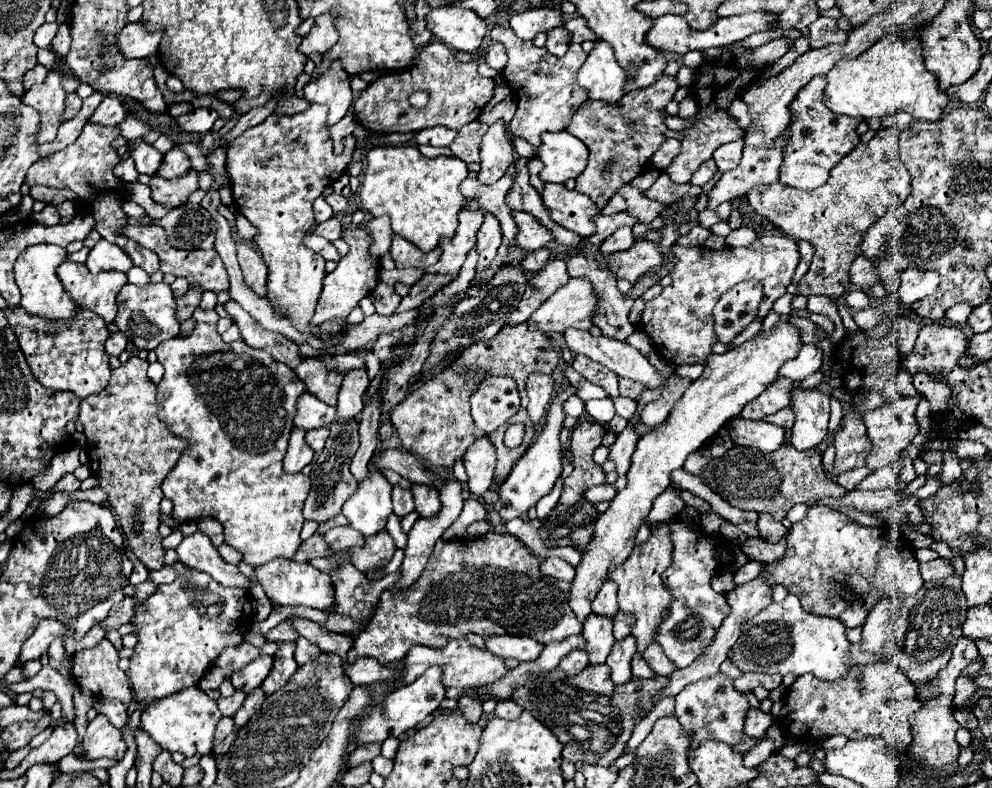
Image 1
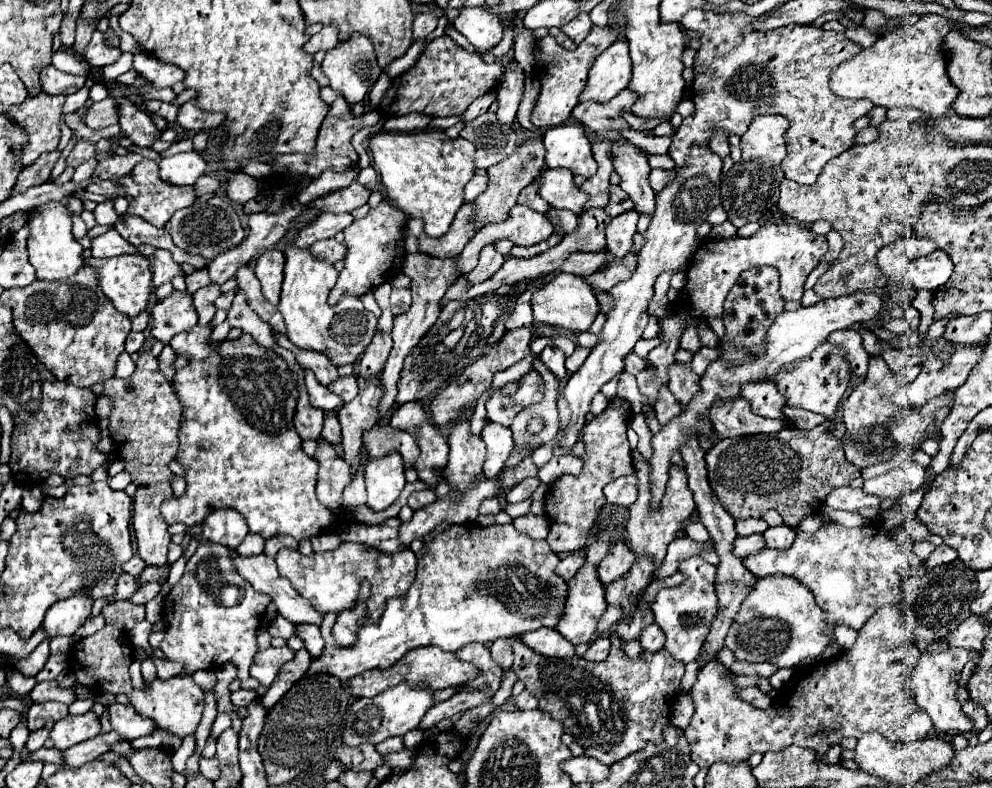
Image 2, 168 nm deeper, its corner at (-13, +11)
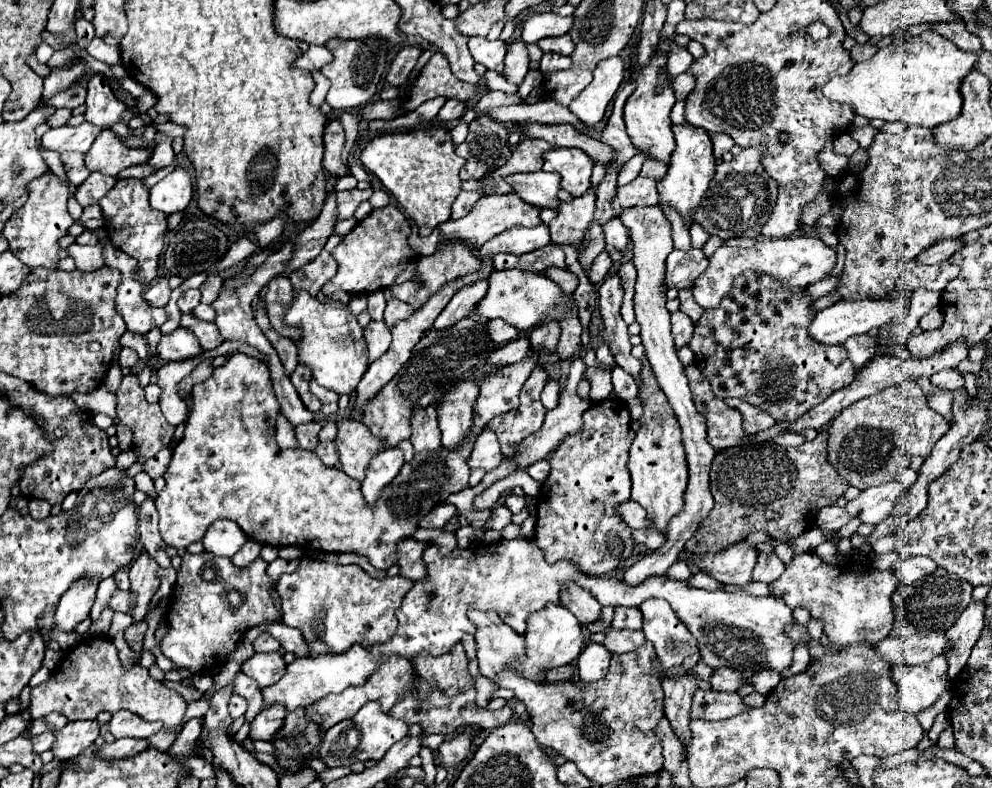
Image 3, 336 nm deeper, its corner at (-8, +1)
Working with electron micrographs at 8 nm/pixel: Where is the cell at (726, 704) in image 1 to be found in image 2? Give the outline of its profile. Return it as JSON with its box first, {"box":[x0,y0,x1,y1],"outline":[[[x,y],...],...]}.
{"box":[686,605,932,767],"outline":[[[886,605],[880,607],[868,623],[858,631],[858,639],[854,647],[840,657],[832,657],[828,661],[820,661],[808,667],[798,669],[796,677],[780,693],[780,701],[772,709],[756,709],[738,697],[738,687],[732,683],[732,677],[726,673],[726,667],[718,661],[710,661],[698,673],[698,681],[690,689],[690,697],[694,701],[696,713],[686,727],[686,739],[692,747],[692,759],[698,767],[710,767],[712,763],[724,759],[730,763],[746,761],[752,753],[766,753],[766,751],[780,751],[788,745],[800,745],[814,749],[818,759],[822,759],[824,751],[840,743],[842,737],[862,737],[866,731],[878,731],[888,741],[916,741],[924,739],[932,731],[932,719],[924,709],[912,701],[912,695],[906,691],[908,673],[912,673],[912,665],[916,665],[916,657],[920,651],[916,647],[914,635],[904,627],[900,605]]]}

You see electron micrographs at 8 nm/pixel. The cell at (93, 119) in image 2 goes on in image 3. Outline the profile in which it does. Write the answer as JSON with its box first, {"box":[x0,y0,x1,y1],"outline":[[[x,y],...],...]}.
{"box":[41,121,101,153],"outline":[[[85,121],[85,123],[77,125],[77,127],[63,125],[63,127],[57,127],[57,129],[49,129],[43,135],[41,141],[43,141],[45,149],[57,151],[57,153],[65,153],[65,151],[87,153],[99,133],[101,133],[99,127]]]}

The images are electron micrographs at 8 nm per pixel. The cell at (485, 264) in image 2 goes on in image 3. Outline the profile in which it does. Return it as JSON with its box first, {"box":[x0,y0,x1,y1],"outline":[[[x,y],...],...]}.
{"box":[435,279,487,329],"outline":[[[487,279],[461,289],[449,303],[447,307],[439,313],[439,317],[435,319],[435,329],[447,329],[453,327],[459,319],[471,315],[473,307],[485,297],[487,293]]]}

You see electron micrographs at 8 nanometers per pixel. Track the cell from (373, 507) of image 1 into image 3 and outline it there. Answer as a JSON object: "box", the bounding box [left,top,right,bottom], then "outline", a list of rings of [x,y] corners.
{"box":[361,447,403,503],"outline":[[[397,447],[387,449],[385,453],[379,453],[375,459],[371,459],[371,467],[367,467],[367,475],[361,483],[361,491],[369,503],[373,503],[381,495],[383,487],[397,477],[401,465],[403,451]]]}

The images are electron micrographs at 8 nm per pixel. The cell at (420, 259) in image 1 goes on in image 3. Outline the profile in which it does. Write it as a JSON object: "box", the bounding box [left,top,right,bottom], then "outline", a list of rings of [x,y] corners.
{"box":[441,193,541,247],"outline":[[[505,193],[505,195],[489,195],[489,197],[481,197],[475,205],[475,209],[463,217],[463,219],[449,219],[445,223],[441,223],[441,239],[461,239],[467,241],[469,245],[481,247],[485,241],[489,241],[493,235],[499,235],[511,227],[535,227],[541,223],[539,219],[539,207],[531,207],[529,203],[523,203],[523,199],[519,199],[519,195],[515,193]]]}

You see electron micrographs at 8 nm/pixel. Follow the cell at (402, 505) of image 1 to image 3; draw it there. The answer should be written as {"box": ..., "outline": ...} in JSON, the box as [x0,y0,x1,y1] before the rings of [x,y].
{"box":[419,503,457,529],"outline":[[[441,503],[441,505],[437,505],[427,517],[423,517],[423,521],[421,521],[419,525],[421,525],[421,527],[427,527],[427,529],[443,529],[445,523],[447,523],[455,513],[457,513],[455,505],[451,505],[451,503]]]}

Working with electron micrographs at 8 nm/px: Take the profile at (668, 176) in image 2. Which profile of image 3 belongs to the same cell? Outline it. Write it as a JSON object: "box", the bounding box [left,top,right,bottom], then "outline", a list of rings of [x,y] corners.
{"box":[613,175,659,217],"outline":[[[639,175],[629,185],[617,189],[613,211],[615,211],[615,217],[619,217],[621,211],[627,207],[649,207],[649,205],[659,205],[657,181]]]}

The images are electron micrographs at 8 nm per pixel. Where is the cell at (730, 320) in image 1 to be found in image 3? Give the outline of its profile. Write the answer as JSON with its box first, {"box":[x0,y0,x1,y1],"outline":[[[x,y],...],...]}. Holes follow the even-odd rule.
{"box":[689,271,855,421],"outline":[[[747,271],[747,275],[739,275],[735,279],[731,291],[721,299],[715,311],[705,311],[701,319],[695,323],[695,333],[689,343],[691,351],[695,353],[695,367],[705,375],[711,383],[711,389],[717,399],[739,397],[753,407],[761,407],[767,411],[775,421],[795,421],[811,407],[825,401],[837,389],[847,387],[855,379],[853,363],[847,355],[843,345],[821,345],[815,343],[807,335],[807,325],[815,319],[813,299],[807,291],[787,291],[779,279],[755,271]],[[783,365],[787,377],[775,379],[771,367]]]}

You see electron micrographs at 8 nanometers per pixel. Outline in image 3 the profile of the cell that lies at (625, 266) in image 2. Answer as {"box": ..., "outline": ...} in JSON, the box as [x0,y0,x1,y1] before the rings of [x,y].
{"box":[545,268,579,296],"outline":[[[554,268],[545,275],[557,283],[566,296],[572,295],[579,284],[578,277],[567,269]]]}

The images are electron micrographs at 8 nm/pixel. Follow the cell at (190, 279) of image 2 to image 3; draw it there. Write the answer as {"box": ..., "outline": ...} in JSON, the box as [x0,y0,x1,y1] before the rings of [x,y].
{"box":[177,289,201,313],"outline":[[[187,289],[187,291],[183,291],[183,293],[181,293],[181,297],[179,297],[177,305],[179,305],[181,313],[189,313],[191,309],[195,309],[195,307],[199,305],[199,299],[201,299],[199,289]]]}

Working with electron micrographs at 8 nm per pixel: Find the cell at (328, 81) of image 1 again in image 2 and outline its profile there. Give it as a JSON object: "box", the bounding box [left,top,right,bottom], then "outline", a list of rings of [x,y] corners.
{"box":[322,33,382,105],"outline":[[[354,33],[348,41],[338,43],[338,47],[334,47],[326,53],[326,57],[322,61],[322,73],[330,79],[330,87],[344,95],[348,105],[356,105],[366,99],[366,93],[376,83],[382,69],[376,63],[376,53],[374,53],[372,41],[368,41],[368,37],[364,37],[360,33]]]}

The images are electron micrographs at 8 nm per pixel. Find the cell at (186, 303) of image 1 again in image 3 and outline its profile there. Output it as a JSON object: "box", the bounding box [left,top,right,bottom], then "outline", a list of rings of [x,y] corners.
{"box":[337,189,373,221],"outline":[[[351,189],[351,191],[339,191],[337,193],[337,205],[339,205],[339,221],[353,217],[355,209],[361,201],[367,201],[371,197],[373,189]]]}

